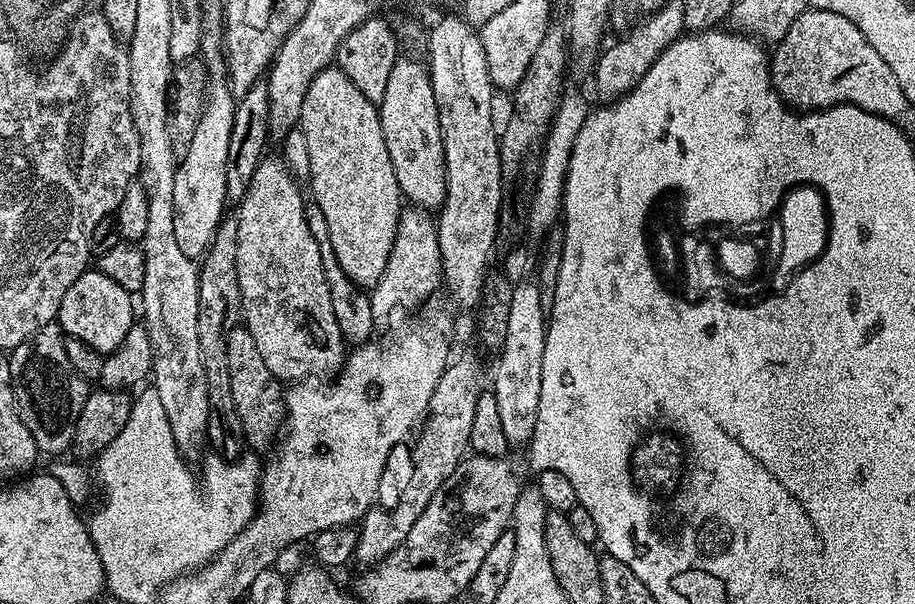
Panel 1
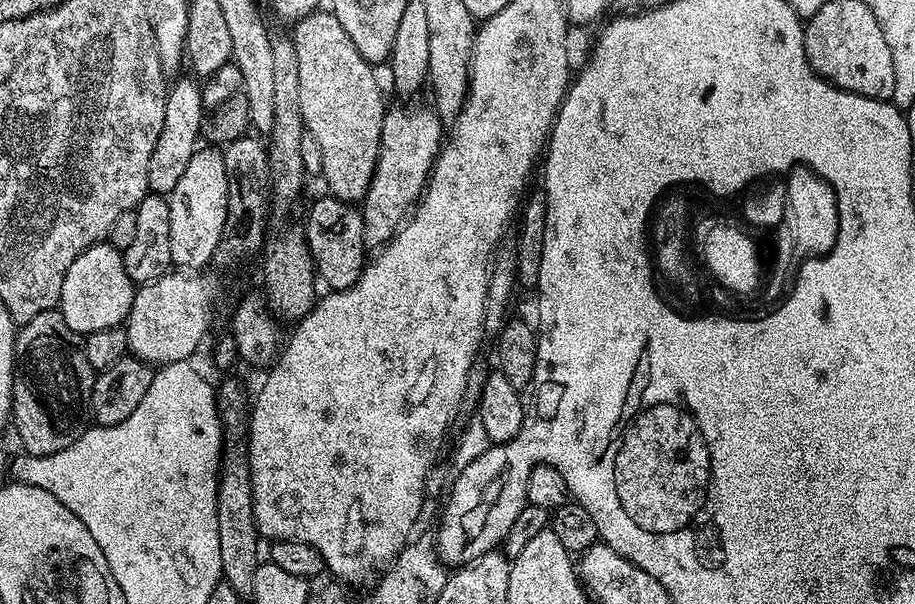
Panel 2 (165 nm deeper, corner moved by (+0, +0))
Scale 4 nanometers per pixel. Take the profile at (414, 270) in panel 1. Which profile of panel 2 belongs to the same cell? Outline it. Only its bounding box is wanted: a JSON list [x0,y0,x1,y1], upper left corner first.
[360,102,446,250]

